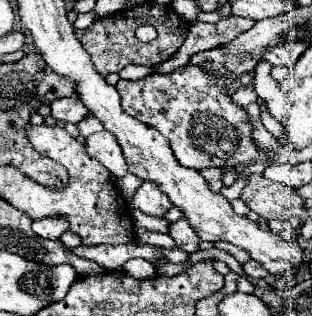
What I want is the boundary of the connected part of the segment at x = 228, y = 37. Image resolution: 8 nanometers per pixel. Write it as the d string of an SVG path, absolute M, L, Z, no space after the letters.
M227 17L219 23L201 23L195 21L189 25L189 33L185 43L181 45L181 49L175 53L173 59L167 59L165 63L159 63L153 71L155 73L169 73L185 63L189 63L189 57L193 53L205 51L205 49L215 49L221 47L229 41L233 41L235 37L239 37L241 33L249 31L257 21L255 19L245 19L245 17Z

